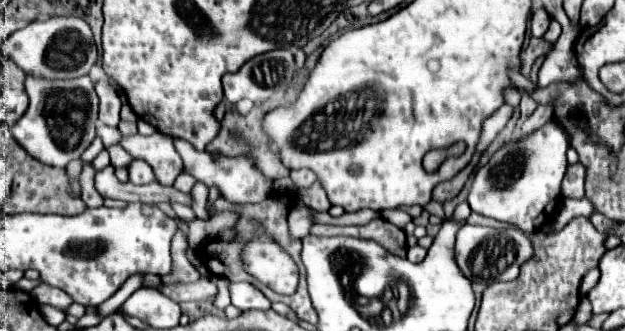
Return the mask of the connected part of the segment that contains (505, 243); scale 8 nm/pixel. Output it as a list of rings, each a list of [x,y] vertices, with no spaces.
[[[464,225],[456,235],[456,263],[470,281],[478,281],[478,279],[482,279],[484,283],[512,281],[518,277],[520,265],[530,257],[532,257],[530,239],[516,229],[498,231],[492,227]]]

